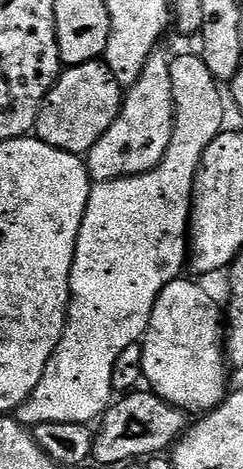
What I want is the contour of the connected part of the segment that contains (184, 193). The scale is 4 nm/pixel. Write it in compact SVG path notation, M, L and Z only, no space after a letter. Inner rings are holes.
M182 53L178 58L175 56L171 60L170 67L172 95L174 96L174 130L172 131L171 143L168 144L168 149L165 151L164 157L160 159L159 165L144 174L134 174L131 177L116 178L108 182L94 183L90 186L88 207L84 211L84 219L80 223L80 235L76 239L76 255L70 272L70 306L66 312L64 335L60 339L52 359L48 359L48 367L44 367L44 375L40 375L40 383L36 383L32 395L28 395L25 403L18 406L16 410L17 421L25 427L33 427L40 423L80 423L81 425L90 425L97 422L102 414L110 408L112 398L116 393L112 385L112 373L113 368L116 367L116 361L128 347L141 342L148 323L152 319L152 307L156 307L156 299L160 299L160 291L164 291L164 287L168 287L168 283L179 280L183 276L182 268L184 270L187 268L188 226L190 223L190 203L194 194L194 180L198 174L200 163L204 159L204 151L208 151L208 143L212 143L212 139L216 139L218 134L223 132L225 125L222 124L226 121L227 102L224 100L223 90L222 93L218 90L220 82L213 77L212 71L205 66L201 56L194 54L193 57L190 53Z

